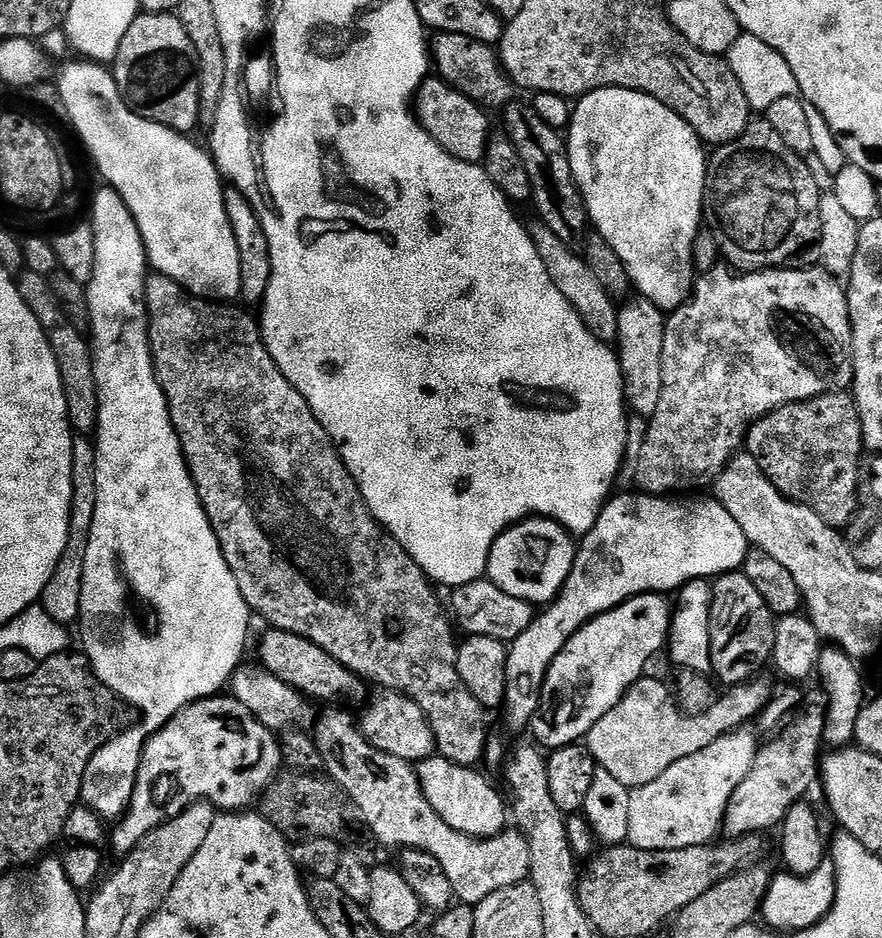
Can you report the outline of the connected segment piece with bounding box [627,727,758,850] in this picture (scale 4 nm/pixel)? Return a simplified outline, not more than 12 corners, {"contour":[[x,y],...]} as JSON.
{"contour":[[743,727],[631,789],[627,843],[713,843],[754,766]]}

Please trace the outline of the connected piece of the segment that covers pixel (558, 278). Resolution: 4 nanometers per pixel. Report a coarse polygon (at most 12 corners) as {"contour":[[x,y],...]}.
{"contour":[[527,225],[554,286],[597,339],[615,341],[617,301],[575,247]]}

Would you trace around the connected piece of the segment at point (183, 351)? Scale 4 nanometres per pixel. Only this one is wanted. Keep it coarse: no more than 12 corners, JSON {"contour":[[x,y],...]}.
{"contour":[[149,275],[156,381],[249,609],[486,756],[433,581],[260,325]]}

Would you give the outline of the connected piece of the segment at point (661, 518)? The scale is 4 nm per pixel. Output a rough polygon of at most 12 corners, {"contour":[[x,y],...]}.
{"contour":[[609,499],[559,596],[511,641],[502,713],[536,716],[592,619],[743,569],[719,500]]}

